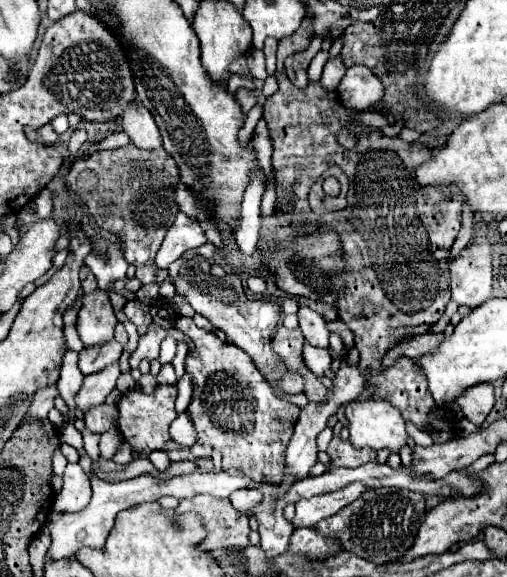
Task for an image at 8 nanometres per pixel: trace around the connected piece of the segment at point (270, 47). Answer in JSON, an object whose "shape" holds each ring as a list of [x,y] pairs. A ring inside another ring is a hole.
{"shape":[[[268,37],[266,43],[264,43],[264,55],[266,55],[266,71],[268,71],[268,75],[274,75],[274,71],[276,71],[276,45],[278,45],[278,41],[272,39],[272,37]]]}

